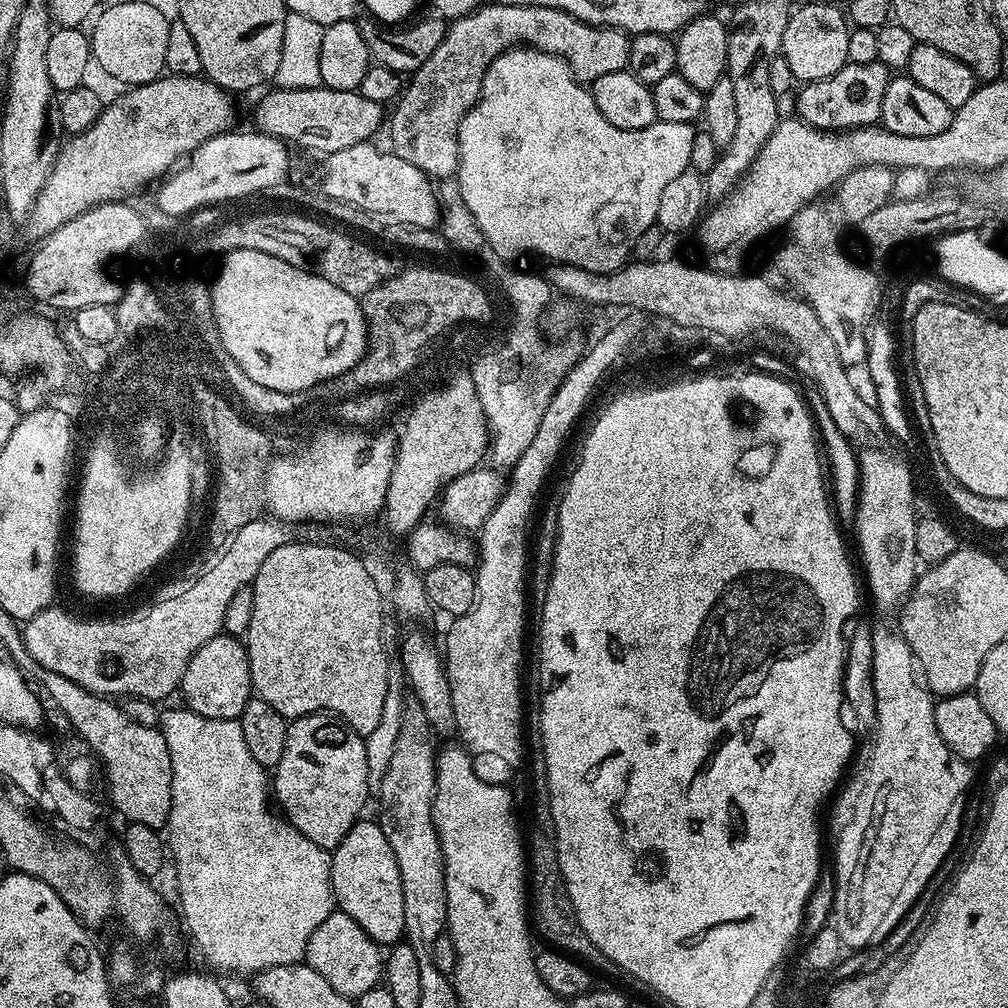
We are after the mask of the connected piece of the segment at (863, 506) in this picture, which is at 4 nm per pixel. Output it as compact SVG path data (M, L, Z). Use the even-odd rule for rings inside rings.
M883 447L864 448L859 453L860 493L856 499L856 544L860 547L860 560L864 563L864 572L868 575L868 588L876 599L876 604L884 612L895 613L904 601L912 595L918 579L918 561L914 534L916 533L916 492L912 489L912 472L900 456L891 456Z

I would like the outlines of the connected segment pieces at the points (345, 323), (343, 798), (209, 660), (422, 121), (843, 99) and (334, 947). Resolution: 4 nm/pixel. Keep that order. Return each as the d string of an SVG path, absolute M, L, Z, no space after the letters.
M234 250L233 252L223 253L220 269L216 272L216 281L211 281L210 289L212 293L212 317L211 323L215 326L215 339L223 344L228 344L228 352L248 368L248 376L256 376L260 384L272 384L272 388L284 388L287 392L298 392L315 389L317 384L324 380L334 379L344 372L351 370L361 359L363 359L368 343L367 324L364 312L361 308L361 301L355 296L346 294L334 282L326 282L326 278L316 276L312 272L302 270L298 266L290 266L290 262L282 262L282 258L274 258L274 254L262 254L262 250Z
M312 712L288 725L286 750L276 763L270 788L283 819L318 846L336 849L361 819L370 791L364 741L336 714Z
M227 634L210 638L210 642L203 644L190 658L190 662L186 666L186 674L180 683L179 691L181 693L184 692L183 703L192 712L202 714L206 718L239 720L242 710L254 696L247 647L237 637Z
M488 4L475 12L459 16L445 27L438 50L411 73L402 98L395 101L386 123L380 129L378 147L392 152L418 166L429 178L452 178L460 167L458 130L469 108L480 99L480 84L494 58L513 46L536 48L540 52L555 52L570 66L581 82L602 78L602 74L625 71L632 45L629 33L616 28L596 28L574 18L569 12L546 6Z
M879 59L865 64L844 64L838 74L830 74L830 78L821 80L809 80L803 85L800 93L797 91L795 115L808 124L811 128L823 128L825 130L847 130L850 128L867 128L875 125L880 119L882 110L882 98L886 94L886 86L890 79L888 65L881 64Z
M333 910L330 918L326 918L326 922L322 922L322 926L314 930L314 934L310 934L310 942L304 951L306 963L318 970L318 974L322 974L322 978L326 978L326 982L330 982L334 990L338 990L338 994L349 998L366 994L366 990L381 983L385 959L381 945L375 944L360 929L358 922L354 922L354 918L339 910Z

